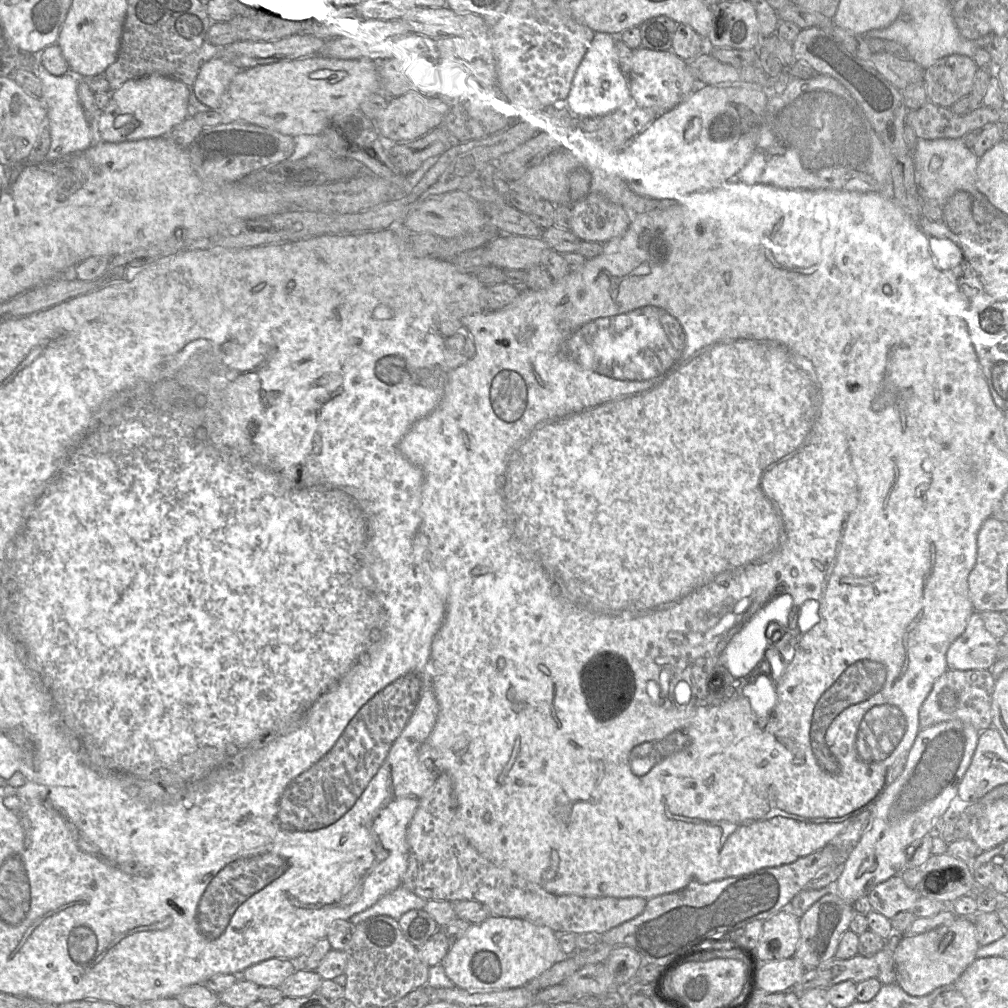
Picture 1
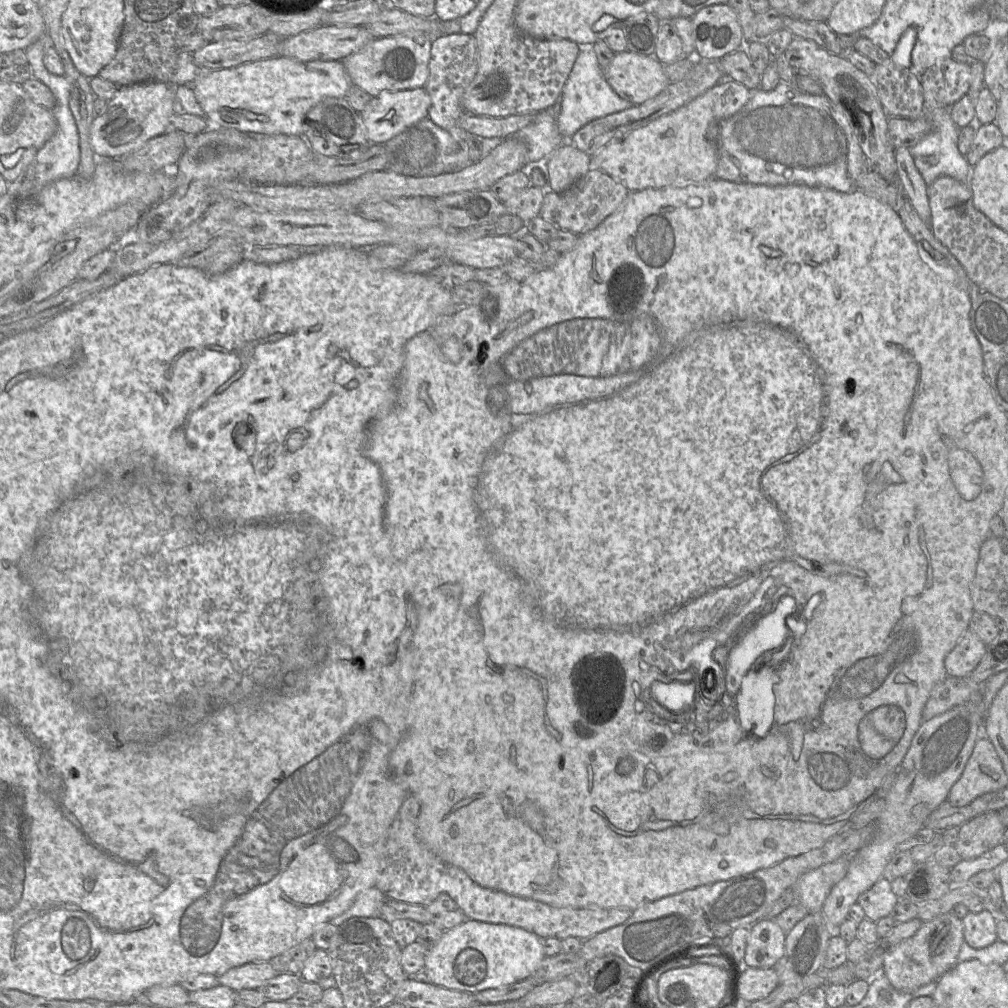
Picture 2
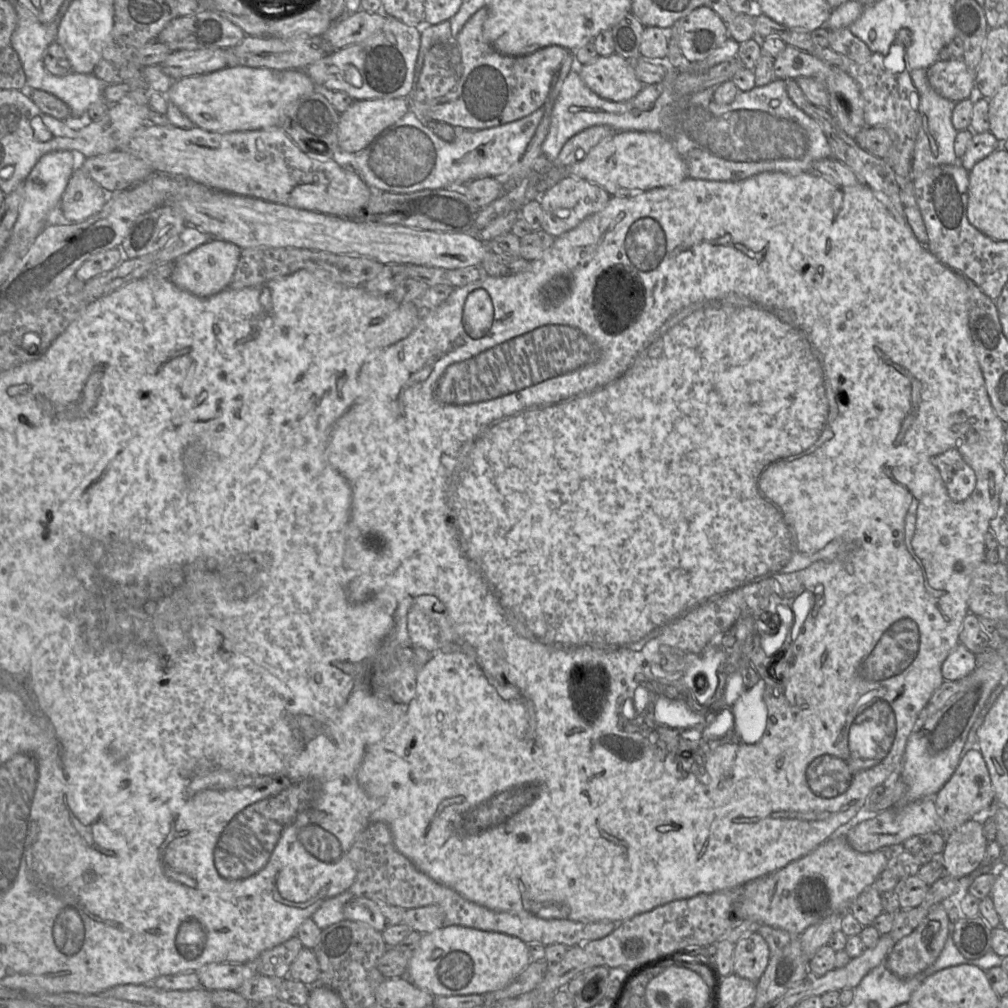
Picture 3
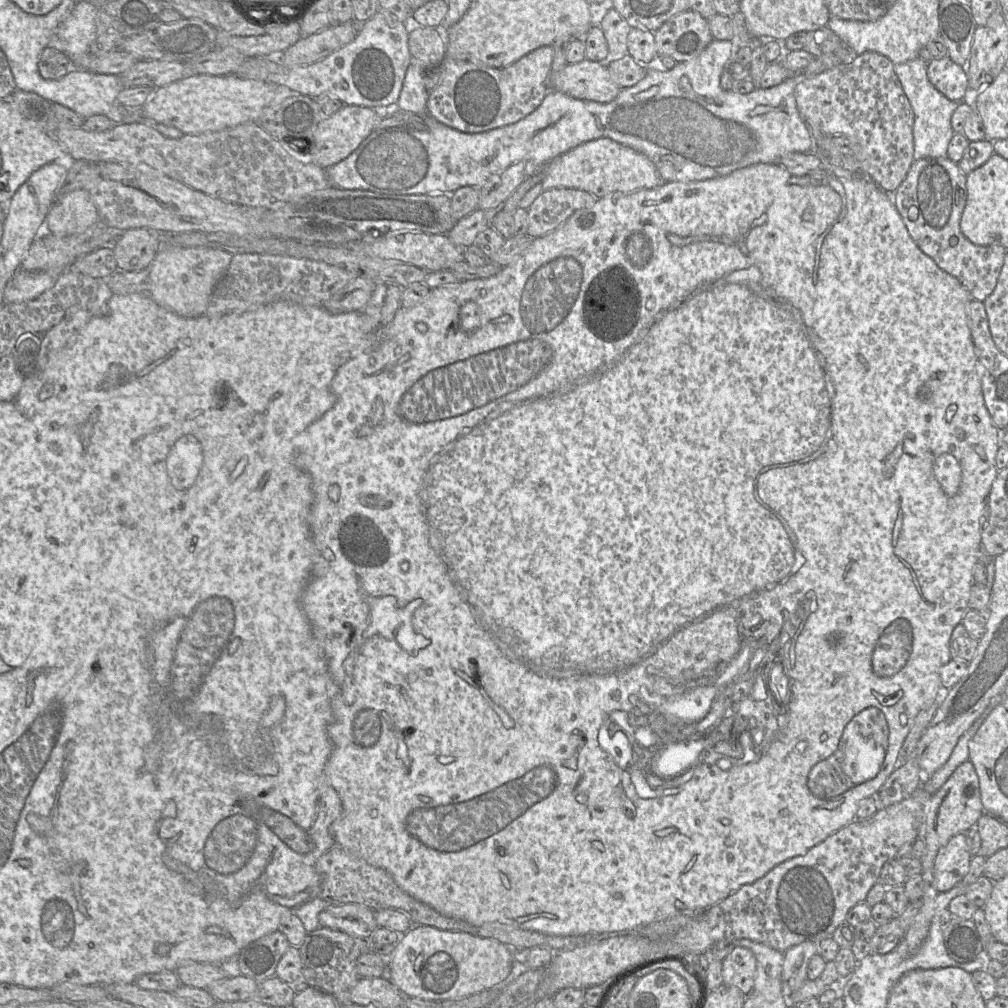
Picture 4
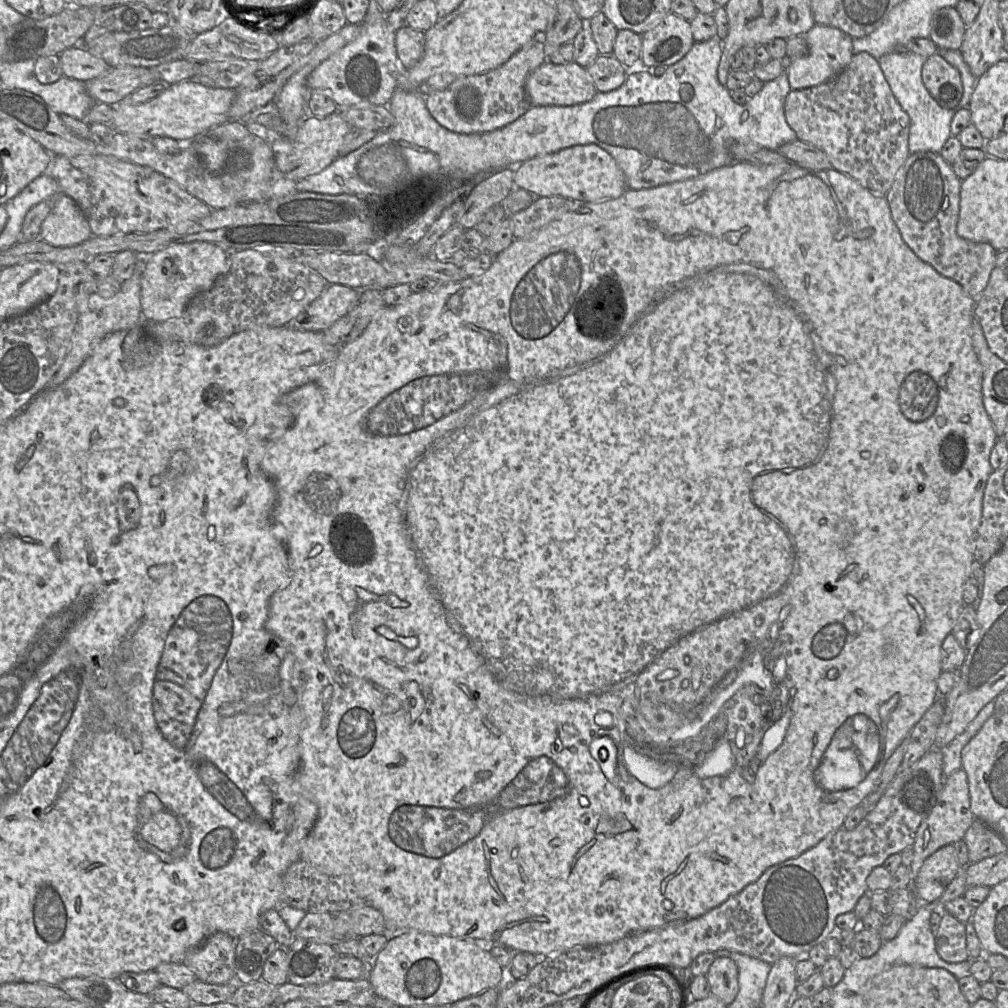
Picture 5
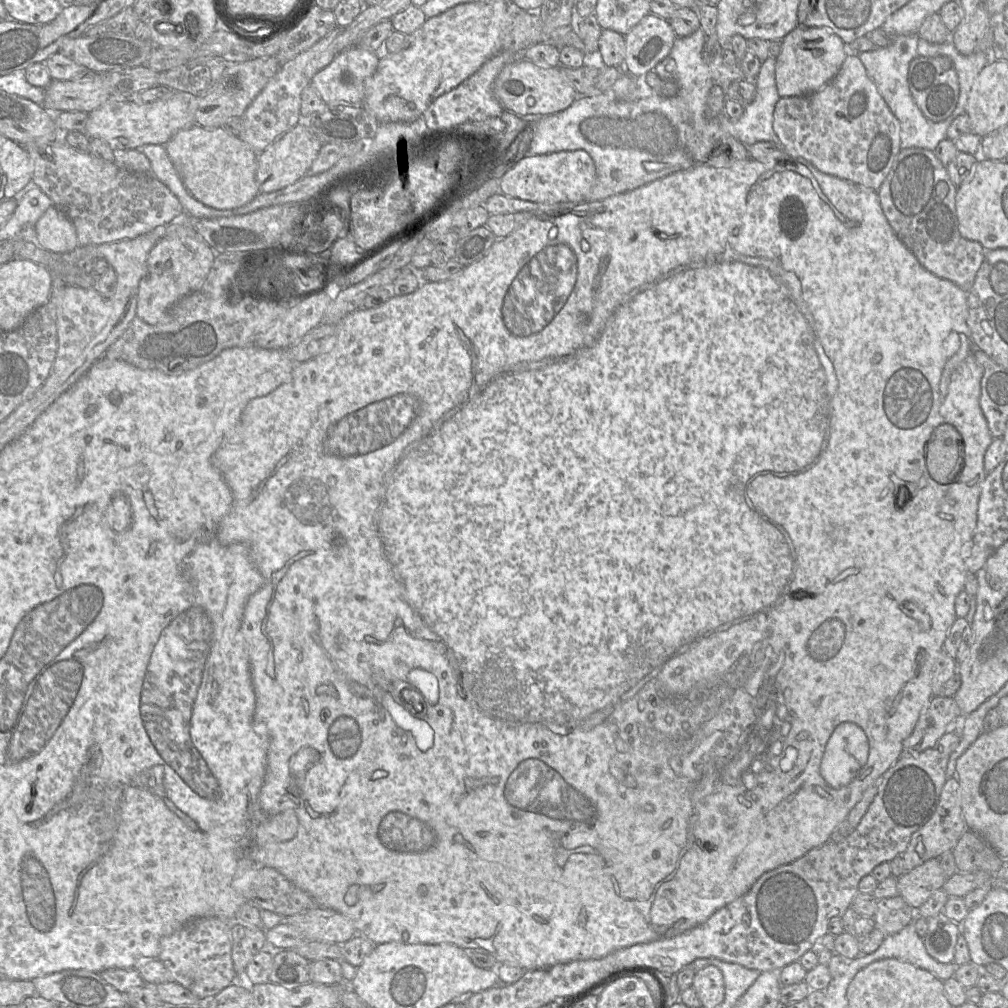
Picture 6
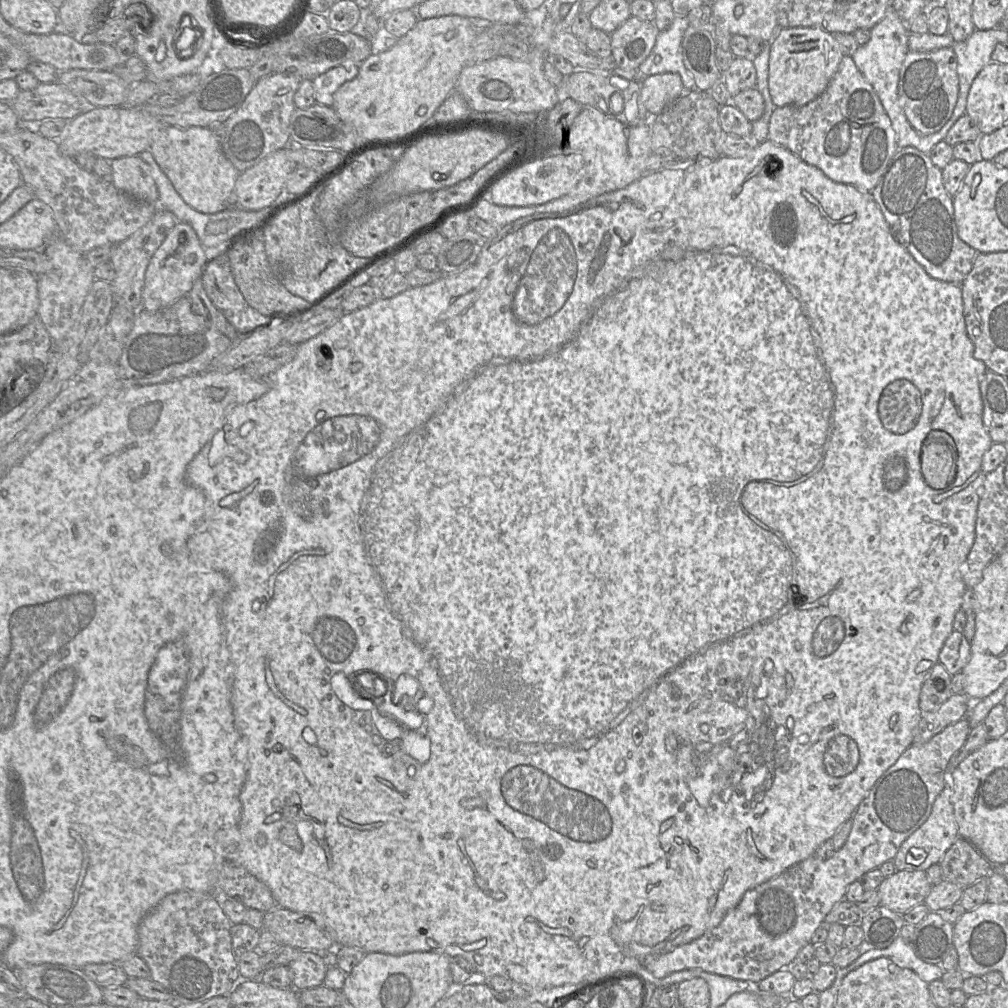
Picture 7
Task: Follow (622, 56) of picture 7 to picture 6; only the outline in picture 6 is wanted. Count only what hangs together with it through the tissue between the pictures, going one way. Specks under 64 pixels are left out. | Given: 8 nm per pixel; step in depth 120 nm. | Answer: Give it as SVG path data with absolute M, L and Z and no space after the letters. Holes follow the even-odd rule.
M650 13L624 38L623 70L634 78L643 78L670 54L677 37L668 20Z

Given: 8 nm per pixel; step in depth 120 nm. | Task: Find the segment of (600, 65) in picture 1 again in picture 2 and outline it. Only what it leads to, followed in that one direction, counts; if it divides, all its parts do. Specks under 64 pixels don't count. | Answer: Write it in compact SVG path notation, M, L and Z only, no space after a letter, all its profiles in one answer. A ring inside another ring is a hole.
M593 44L579 46L579 55L560 96L560 112L557 116L559 132L566 140L587 123L633 106L631 102L621 98L606 81L604 69L599 65Z

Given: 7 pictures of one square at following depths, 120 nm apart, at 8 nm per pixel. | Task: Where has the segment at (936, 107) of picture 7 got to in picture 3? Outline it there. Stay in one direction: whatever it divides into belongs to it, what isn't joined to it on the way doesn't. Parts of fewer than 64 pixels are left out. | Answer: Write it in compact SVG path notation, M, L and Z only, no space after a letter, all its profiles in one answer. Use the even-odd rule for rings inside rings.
M963 59L937 60L927 69L927 79L940 96L955 102L968 99L975 86L974 73Z

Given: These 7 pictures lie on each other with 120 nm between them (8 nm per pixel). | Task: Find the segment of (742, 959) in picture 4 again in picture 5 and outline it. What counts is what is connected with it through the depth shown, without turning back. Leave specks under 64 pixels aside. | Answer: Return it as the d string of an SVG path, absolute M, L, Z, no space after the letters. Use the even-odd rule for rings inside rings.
M729 957L716 958L706 974L711 995L725 1005L732 1003L739 991L737 964Z

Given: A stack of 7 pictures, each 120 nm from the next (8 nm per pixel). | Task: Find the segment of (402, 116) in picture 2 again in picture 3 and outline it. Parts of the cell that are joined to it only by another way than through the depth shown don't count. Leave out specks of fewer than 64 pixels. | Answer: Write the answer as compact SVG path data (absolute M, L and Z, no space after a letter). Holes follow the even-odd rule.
M407 97L354 101L347 110L340 113L340 149L345 153L358 152L409 110Z

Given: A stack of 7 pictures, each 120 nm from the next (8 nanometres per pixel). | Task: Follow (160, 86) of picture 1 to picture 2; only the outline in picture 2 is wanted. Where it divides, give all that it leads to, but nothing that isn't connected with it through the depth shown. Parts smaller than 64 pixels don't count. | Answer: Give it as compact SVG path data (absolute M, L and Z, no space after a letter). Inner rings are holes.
M140 82L120 87L107 102L104 112L90 127L90 143L98 159L115 159L171 129L174 112L183 114L176 100L175 87L163 82Z

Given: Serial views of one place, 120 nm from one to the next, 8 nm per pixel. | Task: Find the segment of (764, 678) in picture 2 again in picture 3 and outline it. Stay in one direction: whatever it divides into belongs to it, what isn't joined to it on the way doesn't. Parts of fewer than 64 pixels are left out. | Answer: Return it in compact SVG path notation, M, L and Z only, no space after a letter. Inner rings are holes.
M764 680L745 689L731 707L734 714L733 733L746 744L755 744L762 738L767 723L767 706L763 700Z

